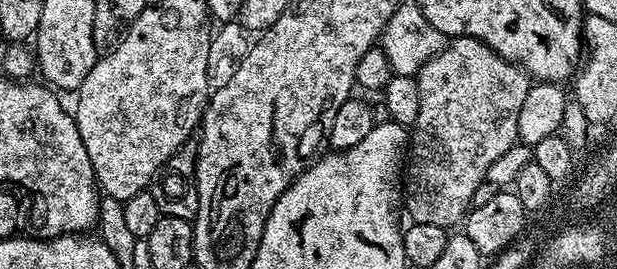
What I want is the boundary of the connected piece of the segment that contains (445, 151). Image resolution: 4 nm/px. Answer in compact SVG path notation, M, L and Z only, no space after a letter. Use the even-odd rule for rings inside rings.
M462 35L445 42L443 49L430 57L414 78L418 87L418 119L410 129L402 207L411 222L452 229L467 216L474 191L487 178L490 165L498 161L506 149L517 146L518 113L522 101L526 101L530 76L482 41Z

